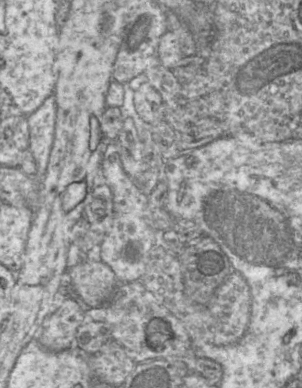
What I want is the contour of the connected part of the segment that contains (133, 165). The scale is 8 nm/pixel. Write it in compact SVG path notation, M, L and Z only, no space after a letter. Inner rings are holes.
M142 73L129 83L123 84L124 103L120 108L125 125L117 138L120 144L121 165L125 173L135 182L148 169L148 165L144 160L144 147L139 140L134 123L134 116L139 116L134 106L134 92L147 81L145 73Z

